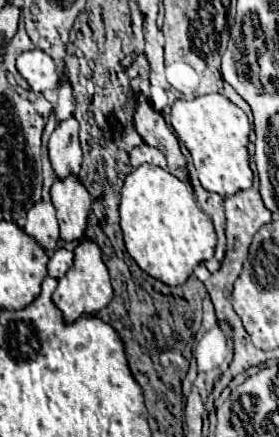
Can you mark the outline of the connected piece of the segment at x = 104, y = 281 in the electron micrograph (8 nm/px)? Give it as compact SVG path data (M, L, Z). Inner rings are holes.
M87 238L75 248L75 264L73 268L59 280L57 290L53 292L53 304L59 308L65 324L73 324L81 316L93 316L101 308L105 308L113 298L113 288L109 280L109 272L103 264L101 250L97 244L89 242Z

